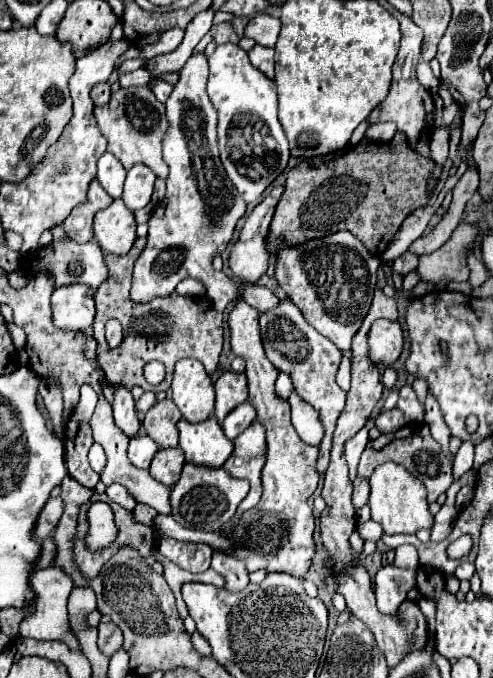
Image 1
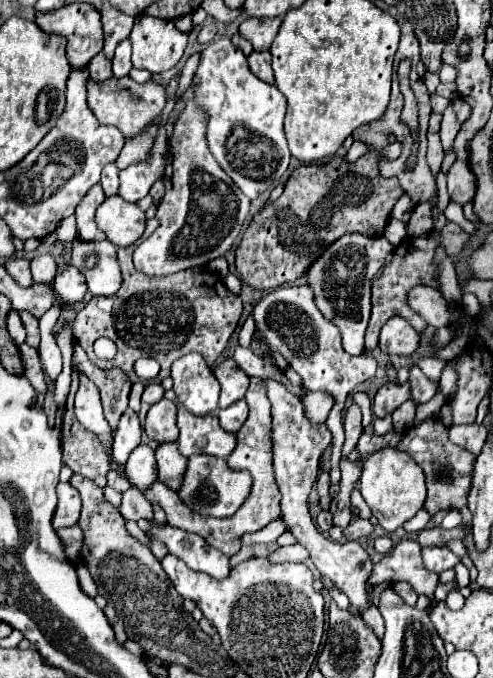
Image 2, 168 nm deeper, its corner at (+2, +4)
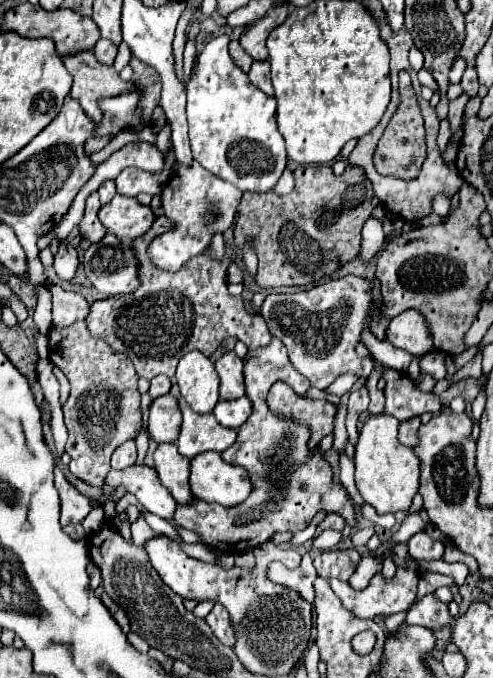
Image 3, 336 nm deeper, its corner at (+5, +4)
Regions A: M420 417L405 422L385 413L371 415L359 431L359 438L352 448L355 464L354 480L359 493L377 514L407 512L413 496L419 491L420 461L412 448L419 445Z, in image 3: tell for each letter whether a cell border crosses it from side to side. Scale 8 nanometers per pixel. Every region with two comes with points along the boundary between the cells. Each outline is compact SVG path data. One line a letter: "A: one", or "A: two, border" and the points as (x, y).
A: two, border (400, 422), (397, 428), (397, 438), (411, 448)

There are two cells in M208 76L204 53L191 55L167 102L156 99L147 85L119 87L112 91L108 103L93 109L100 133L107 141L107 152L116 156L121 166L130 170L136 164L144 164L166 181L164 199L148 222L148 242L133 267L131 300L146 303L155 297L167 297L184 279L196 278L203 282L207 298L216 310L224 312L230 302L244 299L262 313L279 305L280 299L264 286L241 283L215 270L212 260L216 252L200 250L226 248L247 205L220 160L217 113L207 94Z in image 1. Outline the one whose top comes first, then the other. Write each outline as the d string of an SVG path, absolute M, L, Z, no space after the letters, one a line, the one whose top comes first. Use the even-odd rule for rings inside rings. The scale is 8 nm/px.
M204 53L191 55L165 102L168 130L163 139L163 158L169 169L166 194L151 215L148 242L133 267L131 300L146 303L155 297L167 297L184 279L196 278L203 282L207 298L216 310L224 312L230 302L244 299L262 313L279 305L280 299L264 286L241 283L215 270L212 260L216 252L200 250L226 248L247 205L220 160L217 113L207 94L208 76L209 64Z
M148 86L124 87L112 91L111 98L104 106L93 109L97 125L107 141L107 152L112 153L126 170L136 164L151 168L156 177L168 177L168 165L163 158L163 139L168 130L165 103L154 96Z

